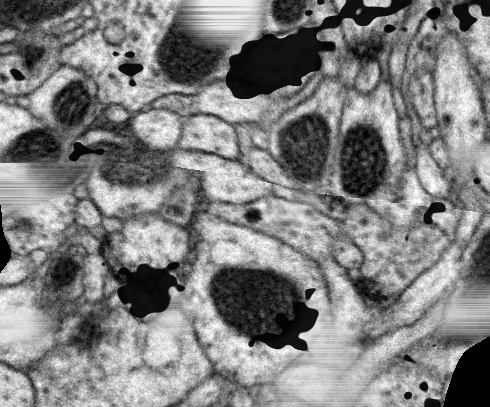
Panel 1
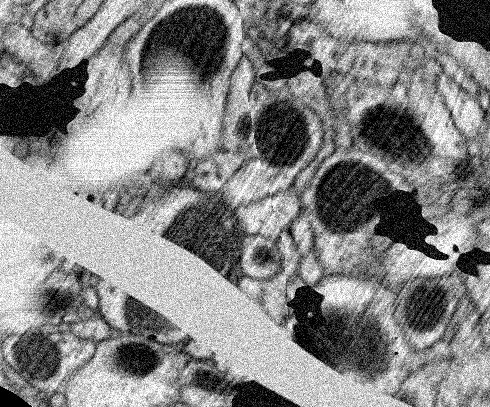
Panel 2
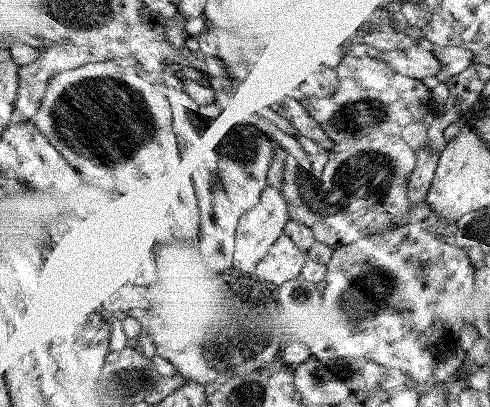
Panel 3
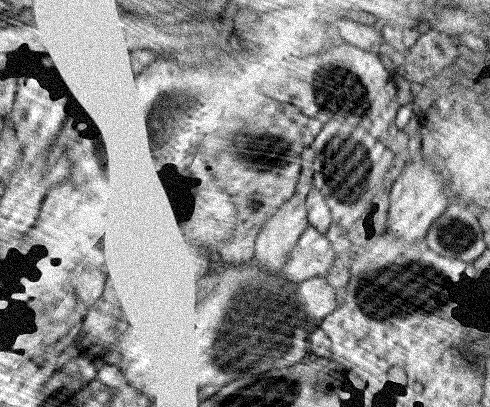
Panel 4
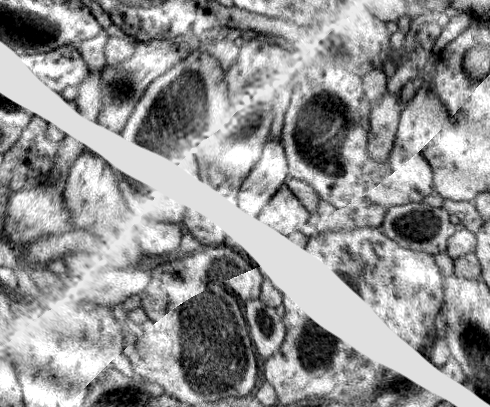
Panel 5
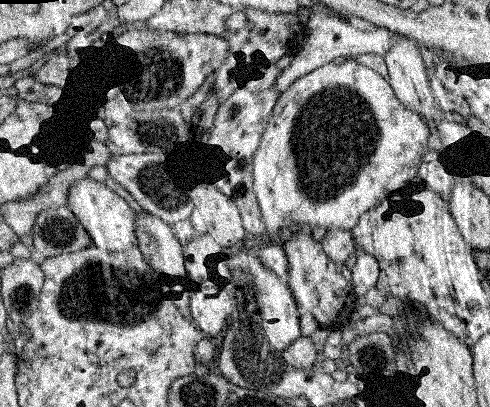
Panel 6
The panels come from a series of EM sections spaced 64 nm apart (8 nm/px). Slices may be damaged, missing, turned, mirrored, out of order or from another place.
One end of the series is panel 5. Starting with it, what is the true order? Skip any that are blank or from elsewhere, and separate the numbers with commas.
5, 3, 2, 4, 6, 1

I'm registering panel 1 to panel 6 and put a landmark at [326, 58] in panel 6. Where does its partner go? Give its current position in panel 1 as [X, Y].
[336, 309]

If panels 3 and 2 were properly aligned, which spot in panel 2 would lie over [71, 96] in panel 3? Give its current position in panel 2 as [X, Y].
[173, 21]

